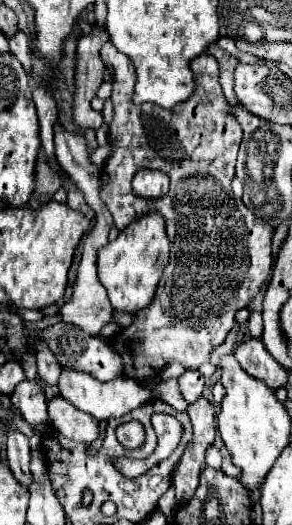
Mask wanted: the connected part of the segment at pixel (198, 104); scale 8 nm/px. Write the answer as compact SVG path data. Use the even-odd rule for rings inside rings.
M106 42L102 48L102 60L106 66L114 68L114 118L108 124L108 140L112 154L102 168L102 188L100 198L114 216L114 222L130 222L144 212L160 212L166 222L174 224L174 236L170 238L170 262L158 284L158 292L150 302L150 308L144 308L134 316L134 324L124 332L110 338L110 346L122 358L124 376L146 384L150 378L158 376L168 364L180 362L186 370L198 370L198 366L210 362L210 356L216 346L220 346L228 332L234 326L236 312L248 308L252 298L264 286L268 272L272 268L272 234L274 228L258 220L242 200L234 198L230 182L234 176L234 162L238 146L242 140L240 124L228 114L228 102L218 84L218 62L210 54L196 56L190 62L194 72L194 92L188 100L176 104L172 110L160 106L138 106L132 102L136 72L130 58L114 48L112 42ZM138 170L162 170L170 176L170 192L160 198L142 198L130 190L130 180Z

